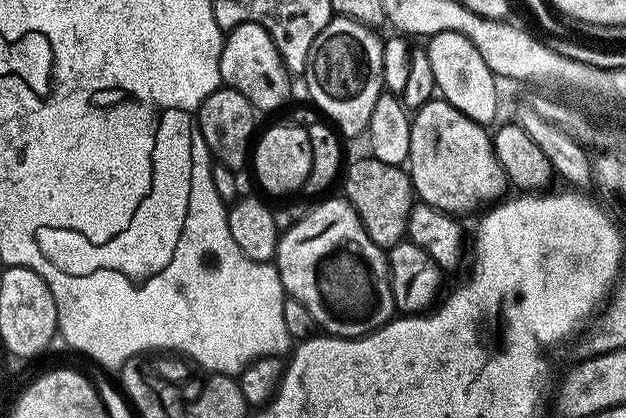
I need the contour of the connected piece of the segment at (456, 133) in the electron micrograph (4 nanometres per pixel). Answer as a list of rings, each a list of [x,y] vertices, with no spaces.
[[[440,97],[429,99],[426,105],[422,105],[419,111],[411,116],[406,163],[412,176],[412,190],[418,196],[419,202],[428,203],[437,211],[445,211],[447,215],[461,217],[460,215],[468,215],[487,203],[495,204],[505,198],[504,190],[510,187],[510,180],[496,156],[493,140],[484,131],[487,130],[481,124],[464,116],[458,109],[454,109],[454,105],[444,102]]]

